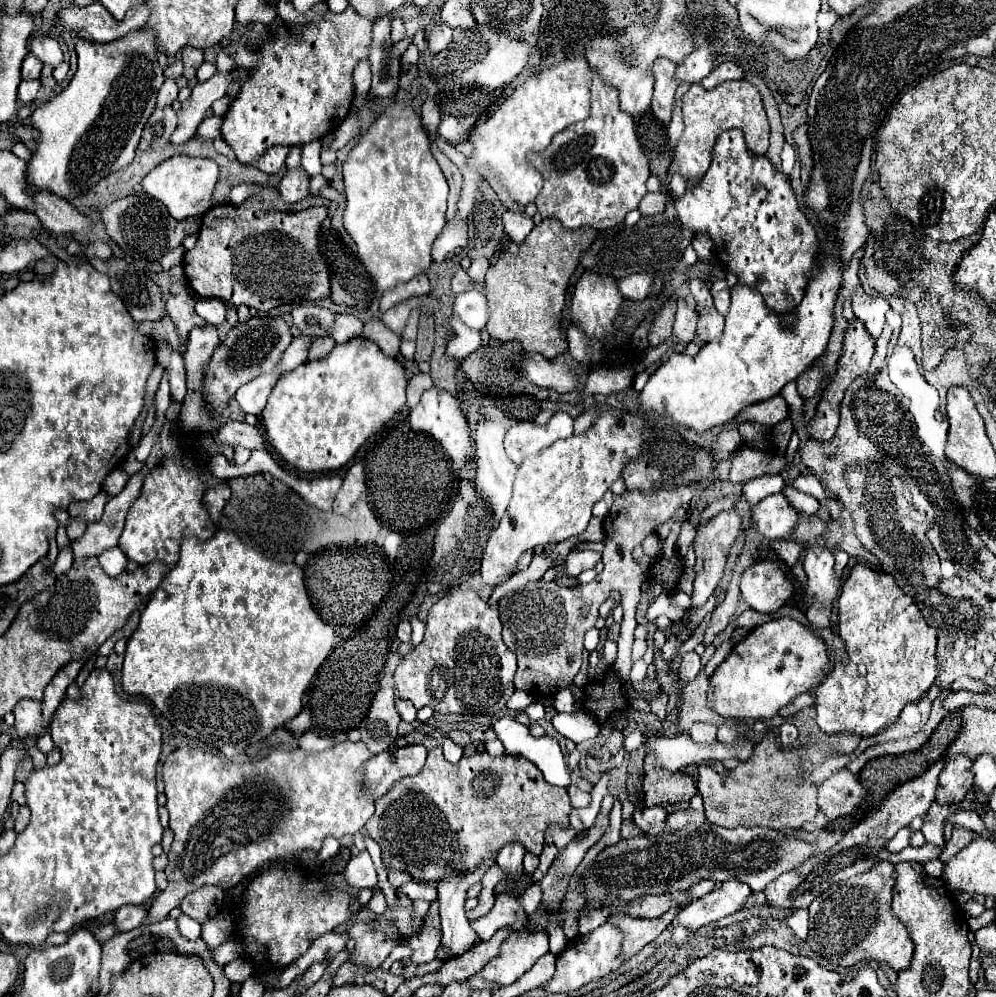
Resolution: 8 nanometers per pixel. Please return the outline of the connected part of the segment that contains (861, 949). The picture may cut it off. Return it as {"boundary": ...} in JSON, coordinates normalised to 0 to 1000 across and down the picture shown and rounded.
{"boundary":[[[933,845],[926,850],[912,849],[904,856],[894,856],[891,864],[883,864],[874,874],[828,892],[822,902],[812,908],[812,950],[836,970],[858,970],[868,962],[879,962],[895,968],[899,974],[911,972],[917,960],[917,944],[909,928],[895,914],[899,868],[905,864],[927,866],[943,861],[945,855],[946,852]]]}

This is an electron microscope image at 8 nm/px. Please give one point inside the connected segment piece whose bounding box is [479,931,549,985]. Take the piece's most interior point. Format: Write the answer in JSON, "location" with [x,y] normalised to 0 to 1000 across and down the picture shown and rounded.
{"location":[522,955]}

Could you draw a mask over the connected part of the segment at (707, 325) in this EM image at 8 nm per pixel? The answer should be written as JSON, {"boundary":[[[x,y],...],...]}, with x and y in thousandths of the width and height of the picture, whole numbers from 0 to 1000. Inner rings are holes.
{"boundary":[[[720,310],[706,312],[700,324],[700,338],[704,340],[704,344],[714,344],[722,340],[726,336],[726,324],[728,320],[720,314]]]}

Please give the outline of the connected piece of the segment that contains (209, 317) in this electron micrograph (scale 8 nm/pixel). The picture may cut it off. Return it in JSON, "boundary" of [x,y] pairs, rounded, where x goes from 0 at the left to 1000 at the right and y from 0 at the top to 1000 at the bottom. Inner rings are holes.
{"boundary":[[[200,300],[196,312],[212,326],[222,326],[226,322],[226,306],[220,300]]]}

